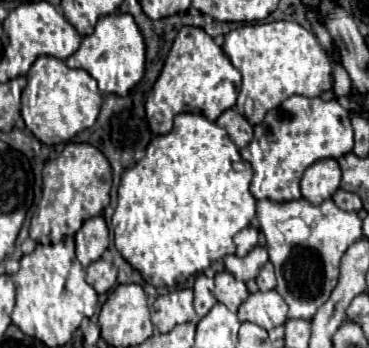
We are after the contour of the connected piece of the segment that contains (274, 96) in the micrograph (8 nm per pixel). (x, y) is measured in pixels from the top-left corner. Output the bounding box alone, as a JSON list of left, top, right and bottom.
[222,21,332,125]

